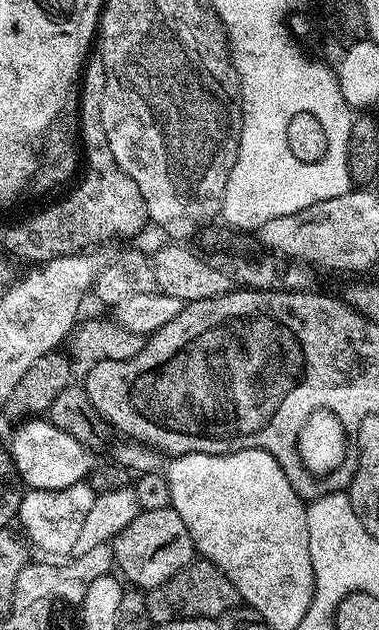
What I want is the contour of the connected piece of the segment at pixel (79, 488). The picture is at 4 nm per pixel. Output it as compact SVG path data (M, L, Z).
M90 482L73 484L59 492L27 491L18 507L17 523L22 523L21 531L25 539L35 549L38 547L44 555L69 557L76 546L76 538L84 526L84 518L88 510L92 510L95 495L96 488L93 488Z

